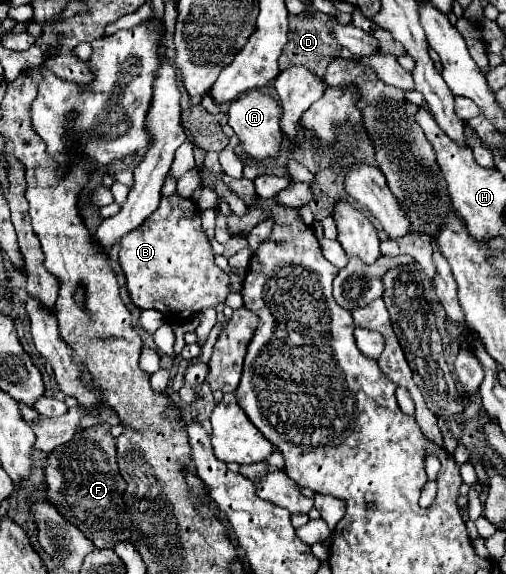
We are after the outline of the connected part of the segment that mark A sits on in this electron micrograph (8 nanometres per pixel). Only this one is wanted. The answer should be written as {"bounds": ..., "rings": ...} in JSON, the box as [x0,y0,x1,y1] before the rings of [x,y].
{"bounds":[227,90,283,162],"rings":[[[249,90],[249,92],[241,94],[237,100],[231,102],[227,114],[229,114],[229,126],[239,136],[241,148],[249,158],[255,158],[255,160],[261,162],[265,158],[275,158],[279,154],[283,134],[281,134],[281,128],[279,128],[281,110],[279,110],[277,100],[273,100],[269,94],[265,94],[261,90]]]}

